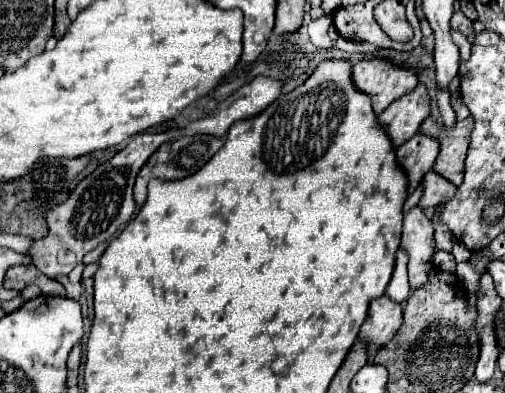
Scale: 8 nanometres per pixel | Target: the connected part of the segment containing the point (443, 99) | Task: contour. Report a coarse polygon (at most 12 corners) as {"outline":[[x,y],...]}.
{"outline":[[437,88],[439,112],[445,126],[455,124],[455,112],[449,104],[449,92]]}

